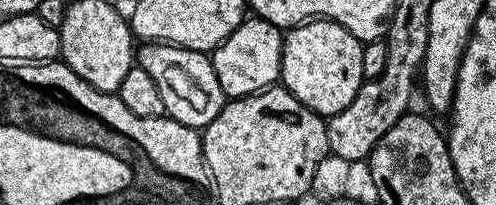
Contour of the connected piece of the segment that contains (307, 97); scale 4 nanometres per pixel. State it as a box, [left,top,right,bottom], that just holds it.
[281,21,363,119]

